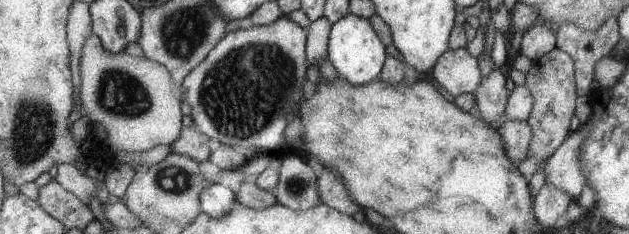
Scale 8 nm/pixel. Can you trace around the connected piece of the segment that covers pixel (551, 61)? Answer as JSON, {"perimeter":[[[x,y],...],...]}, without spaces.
{"perimeter":[[[553,48],[532,63],[526,75],[525,85],[533,96],[532,112],[527,120],[533,132],[528,157],[536,161],[538,165],[544,164],[566,140],[568,124],[570,124],[570,118],[574,116],[577,86],[574,60],[569,53],[560,48]]]}

